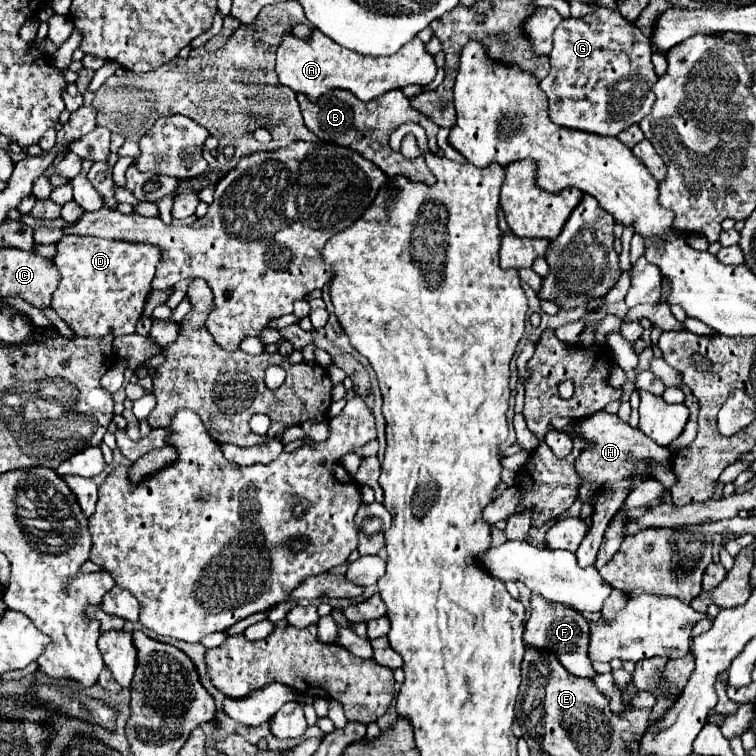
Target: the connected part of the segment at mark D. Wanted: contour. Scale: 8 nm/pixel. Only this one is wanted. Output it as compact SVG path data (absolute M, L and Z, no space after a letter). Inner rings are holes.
M66 234L58 242L58 252L54 256L62 280L54 292L52 308L78 336L134 334L158 262L160 250L148 244Z

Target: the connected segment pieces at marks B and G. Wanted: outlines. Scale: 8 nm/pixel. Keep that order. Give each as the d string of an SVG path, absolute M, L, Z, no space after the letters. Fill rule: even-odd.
M332 90L330 94L322 96L316 104L312 104L310 100L306 100L302 94L298 94L298 102L300 102L300 110L304 116L304 124L318 134L318 138L326 140L326 142L336 142L338 146L346 146L352 148L354 152L362 154L366 160L374 162L378 168L382 168L384 174L388 176L404 176L410 178L414 182L426 182L428 186L432 186L432 174L428 168L424 168L424 162L410 162L406 160L400 152L396 152L396 158L392 158L392 148L388 146L390 134L406 122L418 122L428 136L428 148L432 154L438 152L438 144L436 144L436 134L438 134L438 126L428 120L426 116L418 114L408 98L402 94L402 90L390 90L384 96L372 100L372 102L362 102L358 100L354 94L346 92L346 90Z
M598 6L592 14L576 20L566 18L558 24L554 32L554 44L550 52L550 74L540 82L542 92L550 102L550 118L558 126L600 134L600 136L618 136L622 130L638 124L644 116L650 114L652 104L656 100L652 92L652 84L658 80L652 64L650 40L642 34L640 28L626 22L618 10L608 10ZM620 80L628 80L628 90L614 90L614 84Z

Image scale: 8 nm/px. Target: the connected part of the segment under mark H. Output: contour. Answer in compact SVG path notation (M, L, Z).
M596 412L594 416L574 424L576 430L582 430L582 436L590 442L590 448L584 450L578 460L574 462L576 472L582 476L582 480L594 480L600 486L606 486L610 482L626 480L632 476L632 466L638 460L650 458L664 466L670 466L670 452L664 446L658 446L654 440L650 440L646 434L640 434L640 430L634 430L630 424L624 424L618 416Z

